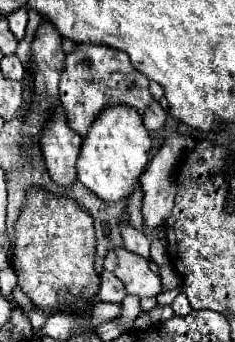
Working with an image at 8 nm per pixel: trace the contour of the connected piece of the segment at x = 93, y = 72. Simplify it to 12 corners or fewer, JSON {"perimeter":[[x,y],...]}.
{"perimeter":[[77,44],[59,100],[83,136],[97,112],[153,100],[125,52]]}

